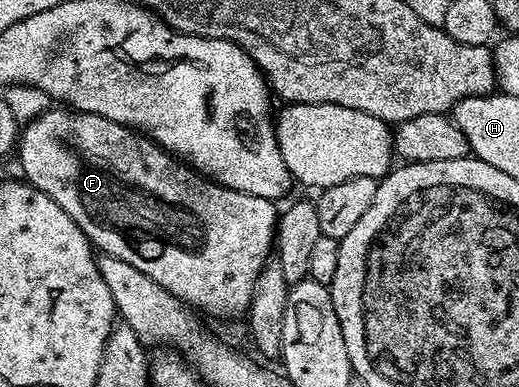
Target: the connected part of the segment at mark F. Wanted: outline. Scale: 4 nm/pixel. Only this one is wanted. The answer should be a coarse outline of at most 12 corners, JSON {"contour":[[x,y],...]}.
{"contour":[[52,106],[23,179],[103,255],[243,317],[273,201]]}

